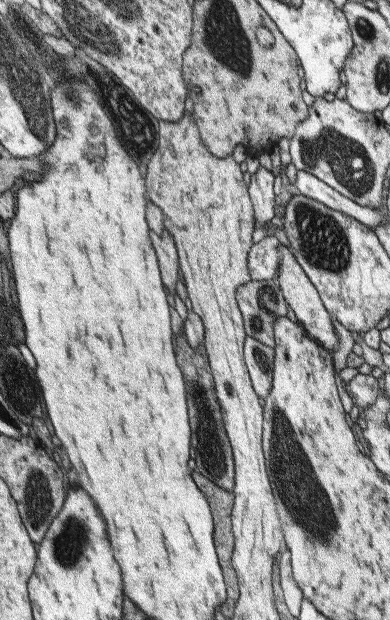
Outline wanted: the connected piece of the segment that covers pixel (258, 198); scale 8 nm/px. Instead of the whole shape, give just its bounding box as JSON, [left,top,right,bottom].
[248,167,274,226]

